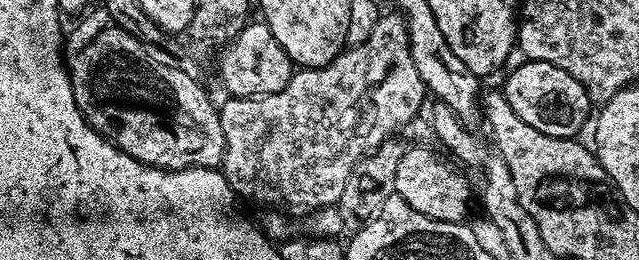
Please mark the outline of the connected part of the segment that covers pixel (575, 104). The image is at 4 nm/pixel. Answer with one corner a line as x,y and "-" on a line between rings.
520,64
510,71
511,75
503,82
501,93
509,104
509,108
521,118
525,118
529,127
535,128
547,136
570,138
578,135
593,103
584,87
565,70
553,64
543,66
545,73
545,90
527,91
526,65

